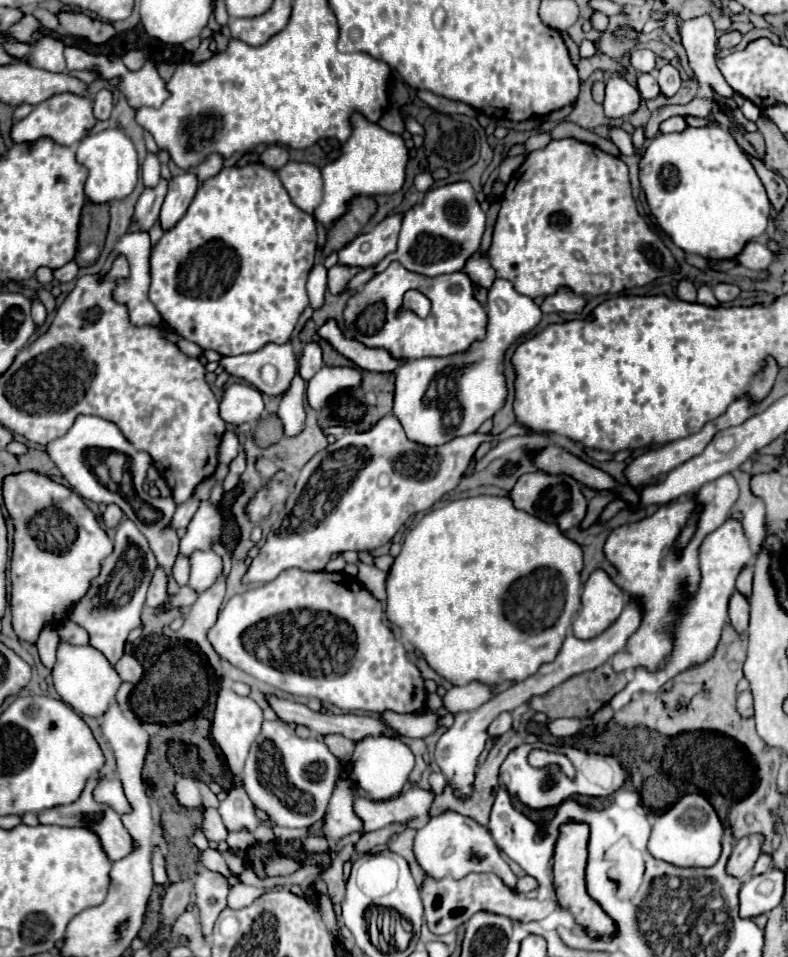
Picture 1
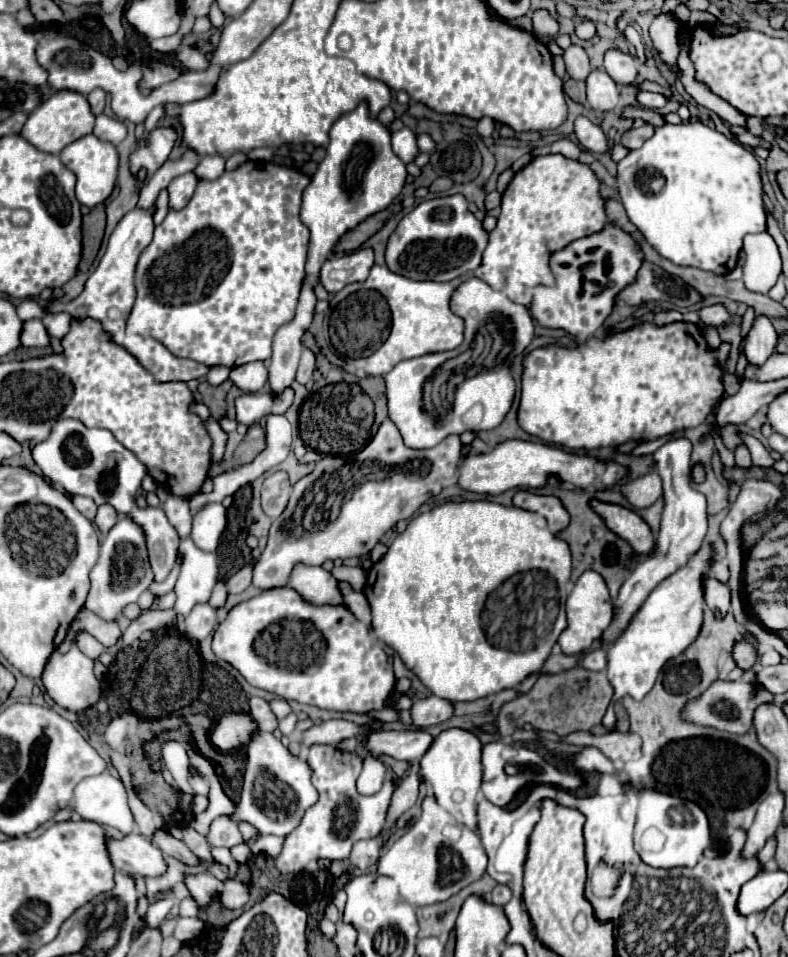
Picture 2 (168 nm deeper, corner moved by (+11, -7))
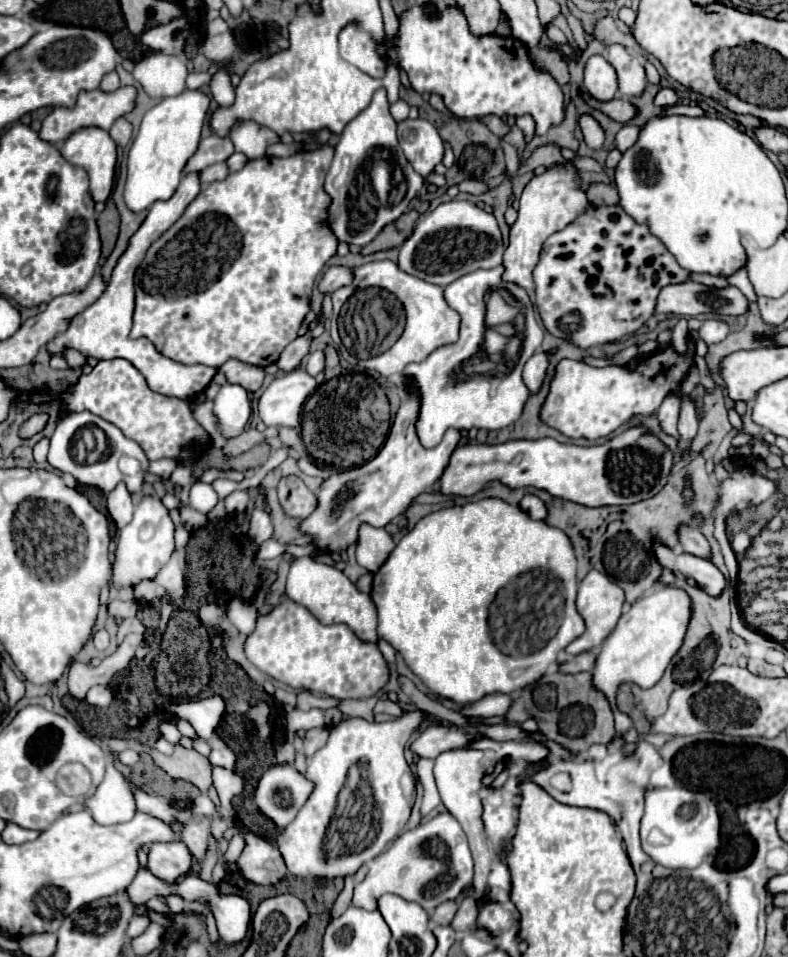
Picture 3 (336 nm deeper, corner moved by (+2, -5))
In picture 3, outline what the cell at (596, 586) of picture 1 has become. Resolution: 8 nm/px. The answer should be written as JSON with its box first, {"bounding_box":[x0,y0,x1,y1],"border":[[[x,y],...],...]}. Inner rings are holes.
{"bounding_box":[566,570,624,656],"border":[[[590,570],[586,574],[586,578],[580,582],[578,598],[576,598],[576,608],[578,608],[578,614],[586,622],[586,632],[580,638],[576,638],[572,644],[568,644],[566,654],[576,656],[576,654],[582,654],[582,652],[588,652],[588,650],[594,650],[596,646],[600,646],[614,630],[614,626],[622,614],[622,604],[624,604],[624,590],[618,584],[614,584],[610,578],[606,578],[606,574],[602,574],[598,570]]]}

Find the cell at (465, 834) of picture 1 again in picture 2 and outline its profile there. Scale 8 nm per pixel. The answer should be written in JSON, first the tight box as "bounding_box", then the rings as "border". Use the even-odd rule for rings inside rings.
{"bounding_box":[377,794,487,906],"border":[[[429,794],[423,800],[421,818],[401,838],[397,838],[397,842],[393,842],[393,846],[379,858],[377,872],[397,880],[399,894],[405,902],[409,902],[413,906],[425,906],[425,904],[435,904],[435,902],[449,900],[461,888],[479,880],[485,874],[485,868],[487,868],[487,856],[485,856],[485,848],[481,844],[481,838],[473,830],[469,830],[467,826],[451,822],[451,816],[445,810],[441,810],[435,796]]]}

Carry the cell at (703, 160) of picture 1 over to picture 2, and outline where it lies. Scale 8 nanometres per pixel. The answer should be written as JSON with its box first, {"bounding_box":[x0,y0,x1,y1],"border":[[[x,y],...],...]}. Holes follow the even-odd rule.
{"bounding_box":[617,122,765,274],"border":[[[683,122],[679,126],[673,124],[665,124],[661,128],[655,130],[655,134],[637,150],[631,150],[617,166],[617,182],[619,182],[619,196],[621,202],[627,210],[629,220],[643,232],[643,236],[647,238],[647,242],[667,260],[671,260],[677,266],[693,266],[693,268],[701,268],[701,270],[709,270],[715,274],[727,274],[735,268],[737,264],[737,256],[739,250],[743,246],[743,236],[745,234],[755,234],[755,232],[763,232],[765,230],[765,204],[763,204],[763,188],[761,188],[761,178],[759,178],[759,162],[755,160],[753,152],[745,150],[739,142],[729,140],[727,136],[723,136],[721,132],[701,124],[701,122]]]}

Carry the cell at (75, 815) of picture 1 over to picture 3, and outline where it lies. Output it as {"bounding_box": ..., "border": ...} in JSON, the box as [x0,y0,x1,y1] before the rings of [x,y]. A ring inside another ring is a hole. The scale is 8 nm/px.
{"bounding_box":[148,840,192,882],"border":[[[180,840],[166,844],[152,844],[148,852],[148,868],[150,872],[164,882],[178,882],[178,878],[188,876],[192,862],[192,854],[188,846]]]}

